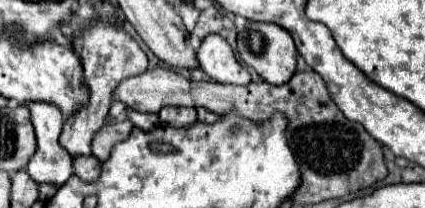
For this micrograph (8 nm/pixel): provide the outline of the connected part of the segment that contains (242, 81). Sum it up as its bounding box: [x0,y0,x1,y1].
[198,35,250,85]

